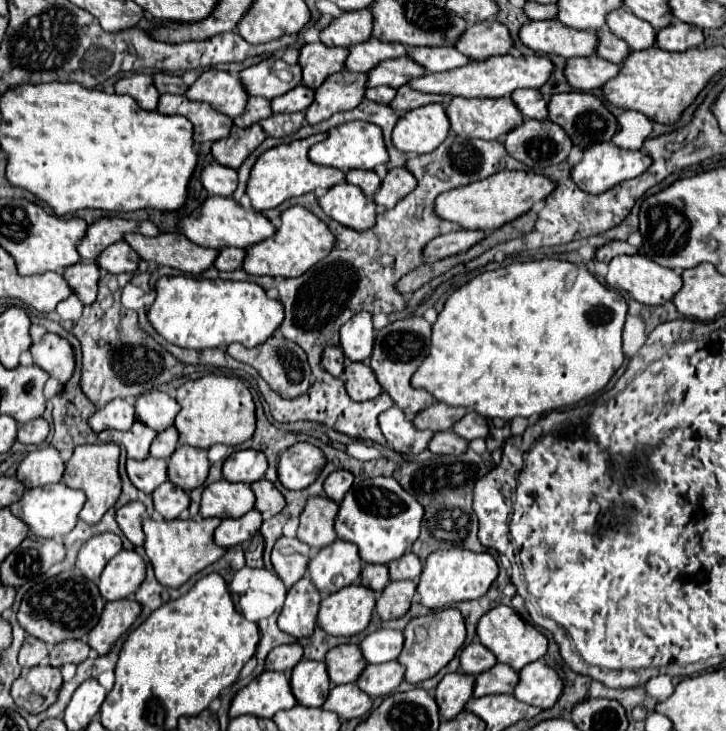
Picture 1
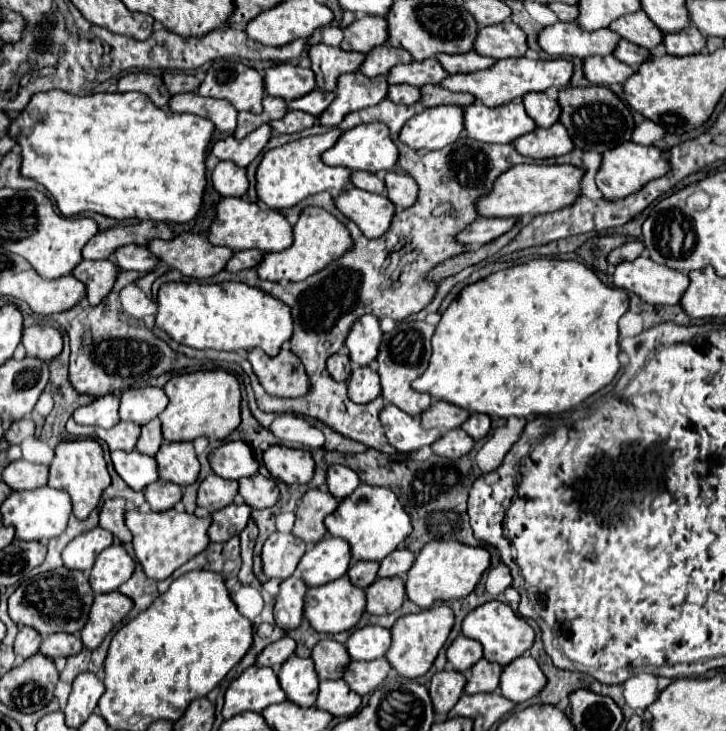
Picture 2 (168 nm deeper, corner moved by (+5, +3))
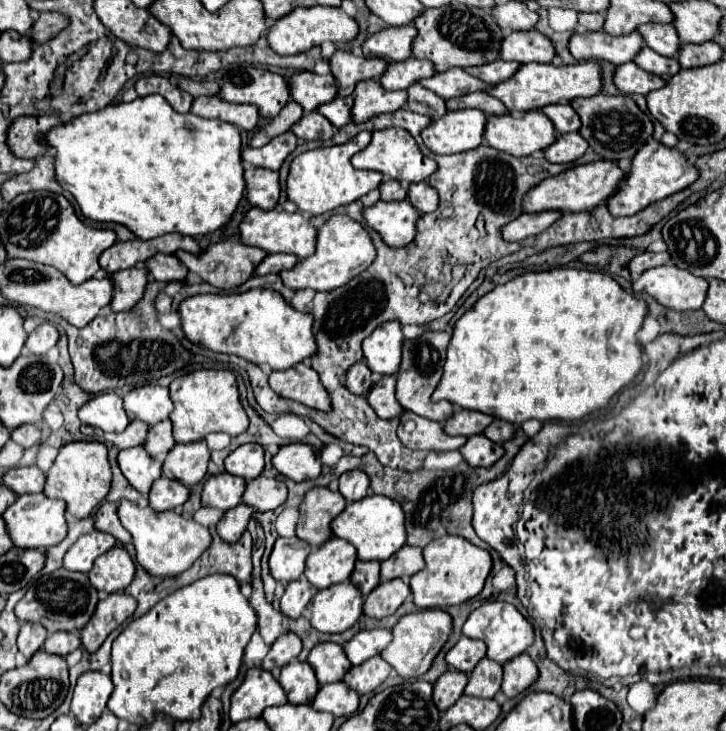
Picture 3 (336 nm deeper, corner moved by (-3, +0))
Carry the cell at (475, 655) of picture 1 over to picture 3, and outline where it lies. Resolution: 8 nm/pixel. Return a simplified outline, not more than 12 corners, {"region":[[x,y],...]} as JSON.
{"region":[[460,637],[446,663],[470,673],[482,657],[482,641]]}

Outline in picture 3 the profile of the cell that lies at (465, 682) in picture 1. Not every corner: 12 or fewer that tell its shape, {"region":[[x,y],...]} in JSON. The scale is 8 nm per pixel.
{"region":[[442,673],[434,687],[434,703],[446,711],[460,699],[468,677]]}

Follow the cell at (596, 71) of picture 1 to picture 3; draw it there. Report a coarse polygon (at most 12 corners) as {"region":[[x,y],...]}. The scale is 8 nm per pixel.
{"region":[[636,63],[616,67],[614,83],[626,95],[648,95],[666,79]]}

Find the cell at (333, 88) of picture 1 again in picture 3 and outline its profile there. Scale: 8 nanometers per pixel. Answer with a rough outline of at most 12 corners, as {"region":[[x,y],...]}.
{"region":[[376,79],[354,91],[352,119],[366,123],[404,107],[406,91],[384,91]]}

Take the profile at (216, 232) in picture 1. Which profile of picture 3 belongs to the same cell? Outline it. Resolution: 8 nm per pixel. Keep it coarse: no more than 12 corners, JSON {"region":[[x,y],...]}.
{"region":[[252,207],[244,243],[304,259],[316,229],[302,213]]}

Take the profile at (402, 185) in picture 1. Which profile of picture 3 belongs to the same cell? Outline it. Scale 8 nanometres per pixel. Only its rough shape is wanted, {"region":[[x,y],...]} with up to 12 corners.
{"region":[[424,181],[412,183],[408,201],[420,213],[438,209],[438,191]]}

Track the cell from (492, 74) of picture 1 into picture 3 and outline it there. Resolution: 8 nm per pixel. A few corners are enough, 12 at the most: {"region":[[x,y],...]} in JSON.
{"region":[[596,61],[528,63],[488,93],[510,113],[602,91]]}

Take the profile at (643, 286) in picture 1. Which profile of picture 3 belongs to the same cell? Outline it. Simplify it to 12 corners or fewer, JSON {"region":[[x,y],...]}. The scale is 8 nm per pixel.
{"region":[[676,265],[634,279],[650,295],[674,311],[704,305],[708,281]]}

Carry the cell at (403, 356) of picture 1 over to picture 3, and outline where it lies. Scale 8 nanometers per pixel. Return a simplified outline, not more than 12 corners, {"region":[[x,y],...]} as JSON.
{"region":[[448,333],[404,341],[396,399],[444,423],[450,401],[430,395],[444,373]]}

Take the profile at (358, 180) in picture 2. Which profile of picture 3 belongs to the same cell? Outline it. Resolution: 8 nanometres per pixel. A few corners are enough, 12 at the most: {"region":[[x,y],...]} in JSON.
{"region":[[398,181],[380,185],[382,201],[406,199],[408,191]]}

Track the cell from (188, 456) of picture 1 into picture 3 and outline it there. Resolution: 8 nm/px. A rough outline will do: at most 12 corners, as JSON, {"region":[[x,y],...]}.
{"region":[[204,441],[174,445],[164,475],[192,487],[208,471]]}

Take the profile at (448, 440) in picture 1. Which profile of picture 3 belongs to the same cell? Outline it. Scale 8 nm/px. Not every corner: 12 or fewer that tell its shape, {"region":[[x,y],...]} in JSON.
{"region":[[484,435],[468,437],[460,453],[472,467],[492,467],[502,445]]}

